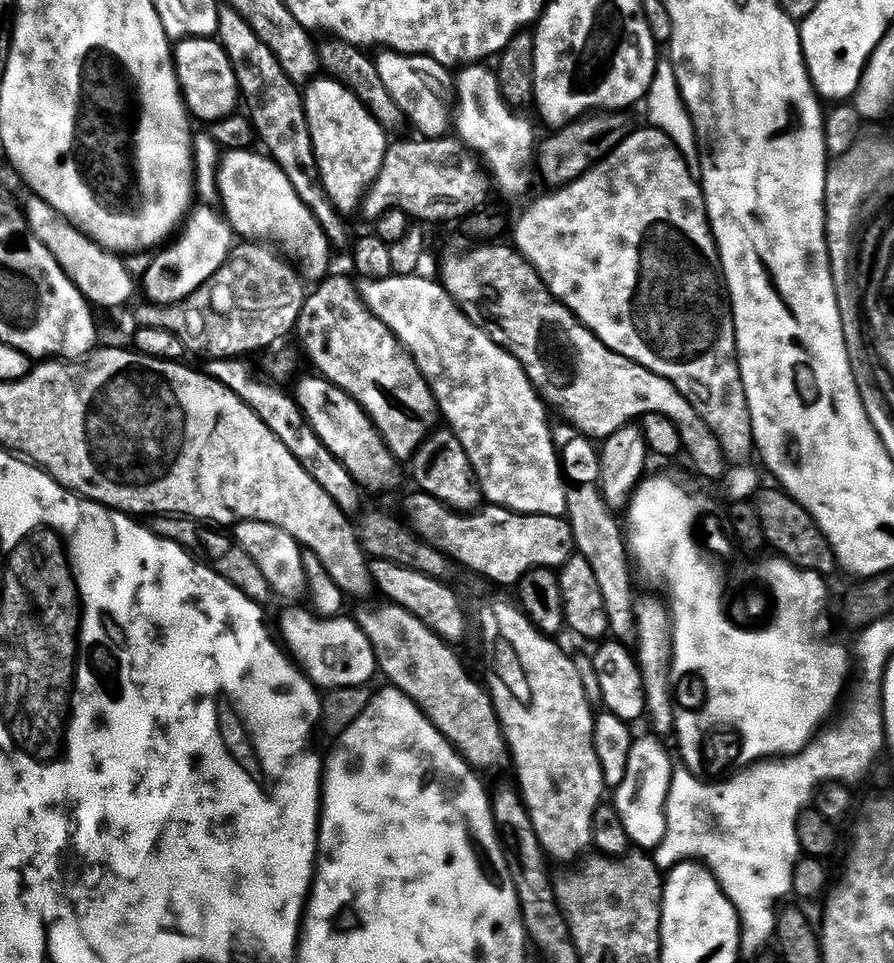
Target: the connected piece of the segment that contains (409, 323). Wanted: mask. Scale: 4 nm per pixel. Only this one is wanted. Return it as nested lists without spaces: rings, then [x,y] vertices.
[[[393,274],[381,280],[361,279],[358,289],[365,306],[396,335],[400,345],[414,358],[418,370],[422,370],[422,374],[426,378],[426,382],[436,399],[439,415],[443,419],[444,416],[448,419],[447,427],[458,438],[458,442],[462,442],[462,446],[470,458],[476,480],[480,484],[483,499],[489,505],[497,508],[508,508],[511,512],[522,512],[526,516],[563,517],[568,511],[568,490],[566,487],[566,477],[562,471],[562,460],[558,455],[558,444],[556,448],[555,442],[552,441],[552,428],[548,425],[548,412],[544,409],[546,407],[545,401],[542,399],[540,393],[536,391],[536,387],[532,384],[528,373],[525,372],[516,359],[502,346],[498,346],[494,342],[494,338],[490,338],[490,334],[486,334],[478,326],[474,326],[474,322],[470,322],[470,318],[466,318],[466,314],[457,306],[454,298],[450,298],[450,294],[444,288],[444,285],[440,283],[439,279],[432,278],[432,280],[427,280],[424,274],[417,274],[415,276],[397,276]]]

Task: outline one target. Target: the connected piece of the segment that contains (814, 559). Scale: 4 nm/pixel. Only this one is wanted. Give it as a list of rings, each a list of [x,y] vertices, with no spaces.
[[[765,487],[756,492],[754,503],[758,510],[758,518],[762,518],[762,530],[764,540],[772,548],[777,548],[779,555],[797,568],[803,568],[806,572],[819,572],[821,576],[831,577],[832,571],[837,571],[836,555],[830,546],[830,542],[824,536],[814,518],[793,496],[781,490],[779,487]]]

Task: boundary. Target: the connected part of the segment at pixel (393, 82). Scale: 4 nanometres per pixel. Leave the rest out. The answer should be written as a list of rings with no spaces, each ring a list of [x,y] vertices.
[[[387,50],[377,51],[374,59],[378,75],[382,77],[382,86],[386,86],[386,94],[390,94],[390,98],[394,98],[401,117],[405,121],[409,120],[420,131],[417,133],[421,137],[430,140],[447,137],[450,132],[450,100],[449,97],[448,100],[444,97],[444,91],[447,88],[449,91],[450,88],[450,76],[448,80],[449,69],[429,56],[407,56],[401,52],[390,52]]]

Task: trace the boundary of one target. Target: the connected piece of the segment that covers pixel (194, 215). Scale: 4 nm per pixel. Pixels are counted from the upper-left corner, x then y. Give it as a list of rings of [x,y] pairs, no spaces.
[[[193,207],[179,235],[167,247],[160,250],[165,252],[155,253],[156,261],[149,266],[144,280],[142,276],[143,291],[145,288],[154,303],[183,305],[184,301],[193,296],[207,280],[218,274],[218,270],[232,255],[234,247],[232,226],[217,209],[216,212],[212,208]]]

